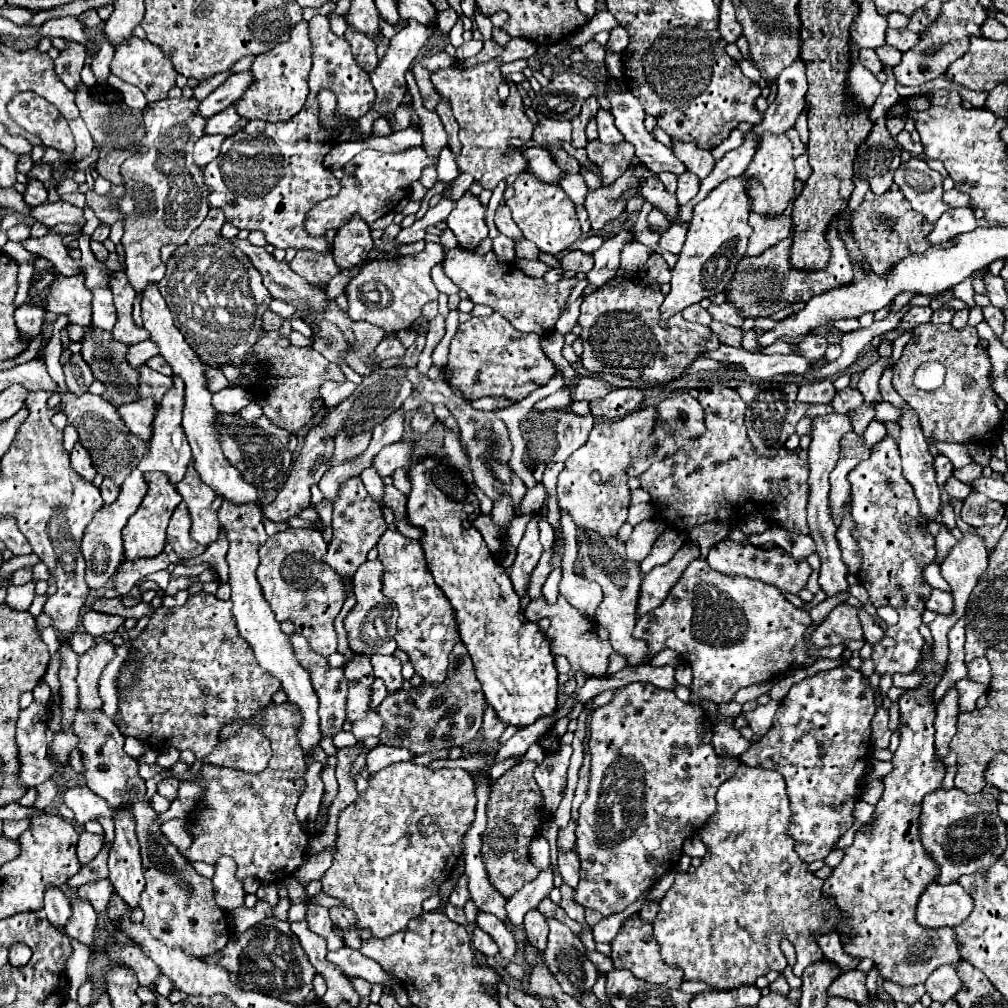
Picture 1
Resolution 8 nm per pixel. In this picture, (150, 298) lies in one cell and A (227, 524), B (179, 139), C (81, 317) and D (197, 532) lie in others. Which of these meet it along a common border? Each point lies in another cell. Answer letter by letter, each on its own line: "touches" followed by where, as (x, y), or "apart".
A: touches (240, 503)
B: touches (147, 284)
C: apart
D: touches (205, 482)

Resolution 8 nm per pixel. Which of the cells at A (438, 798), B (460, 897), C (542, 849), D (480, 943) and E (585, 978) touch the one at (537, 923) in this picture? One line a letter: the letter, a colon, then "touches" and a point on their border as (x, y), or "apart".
A: apart
B: apart
C: apart
D: apart
E: touches (547, 935)

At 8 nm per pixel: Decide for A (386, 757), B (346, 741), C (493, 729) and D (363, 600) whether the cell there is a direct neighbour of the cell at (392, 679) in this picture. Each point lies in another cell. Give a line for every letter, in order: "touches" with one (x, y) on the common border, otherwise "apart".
A: apart
B: apart
C: apart
D: touches (381, 654)

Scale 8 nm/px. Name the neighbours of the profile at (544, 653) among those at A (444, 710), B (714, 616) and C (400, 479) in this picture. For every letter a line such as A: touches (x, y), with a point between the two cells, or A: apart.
A: touches (474, 672)
B: apart
C: touches (410, 482)

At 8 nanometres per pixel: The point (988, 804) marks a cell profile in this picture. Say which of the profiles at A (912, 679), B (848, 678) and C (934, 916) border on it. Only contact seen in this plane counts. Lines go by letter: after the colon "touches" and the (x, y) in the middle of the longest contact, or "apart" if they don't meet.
A: apart
B: apart
C: touches (945, 883)

